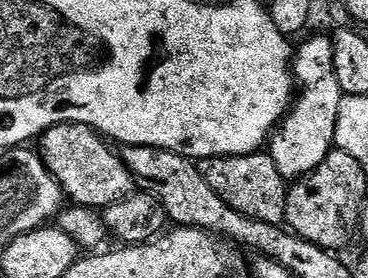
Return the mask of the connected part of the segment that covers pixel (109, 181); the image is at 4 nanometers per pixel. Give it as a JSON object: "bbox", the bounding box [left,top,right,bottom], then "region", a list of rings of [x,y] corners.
{"bbox":[38,125,138,211],"region":[[[55,125],[41,133],[38,138],[38,156],[44,162],[52,180],[68,197],[72,197],[71,204],[82,209],[95,209],[103,211],[109,209],[114,203],[125,201],[127,197],[137,192],[138,182],[131,171],[127,169],[122,160],[121,154],[111,149],[113,146],[96,130],[88,125]]]}

